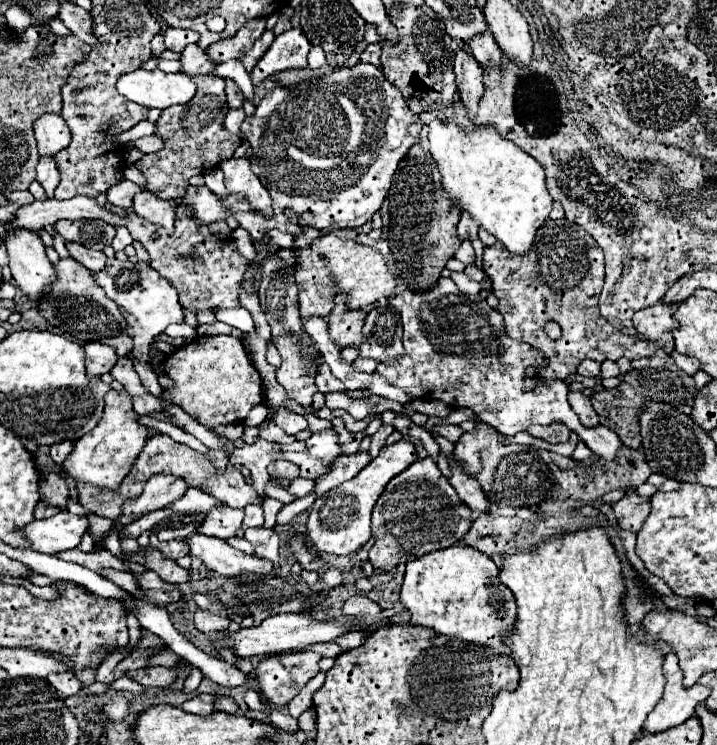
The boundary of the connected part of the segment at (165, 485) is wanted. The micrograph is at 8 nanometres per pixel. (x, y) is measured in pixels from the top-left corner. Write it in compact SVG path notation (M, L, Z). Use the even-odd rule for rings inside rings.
M154 474L148 478L140 496L126 500L122 504L122 516L136 518L136 516L144 516L146 512L164 508L170 502L178 500L178 496L182 496L182 492L186 492L186 488L188 486L184 484L184 480L178 480L176 476Z

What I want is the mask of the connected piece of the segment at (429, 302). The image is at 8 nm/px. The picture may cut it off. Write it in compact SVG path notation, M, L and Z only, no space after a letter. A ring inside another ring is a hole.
M440 278L434 292L414 294L404 290L390 298L390 304L402 316L406 350L396 364L378 364L376 368L376 374L384 376L390 384L406 390L412 398L434 398L454 408L470 408L478 422L486 422L502 436L512 436L532 424L550 424L558 420L576 432L594 454L604 460L616 460L622 448L620 438L606 426L582 428L566 400L566 382L544 380L534 390L522 390L524 368L528 364L546 364L546 356L538 348L506 336L502 330L502 316L478 294L462 294L452 278Z

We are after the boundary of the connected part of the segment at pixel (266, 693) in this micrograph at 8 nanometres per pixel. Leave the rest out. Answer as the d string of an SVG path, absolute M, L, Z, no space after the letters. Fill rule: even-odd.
M310 650L268 656L256 668L262 696L274 706L286 706L318 674L320 658L320 654Z

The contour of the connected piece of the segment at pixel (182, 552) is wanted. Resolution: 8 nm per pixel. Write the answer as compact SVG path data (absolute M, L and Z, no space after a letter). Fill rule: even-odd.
M150 536L150 546L158 548L164 556L168 556L170 560L178 560L182 556L186 556L186 542L184 540L170 540L170 542L160 542L156 536Z

